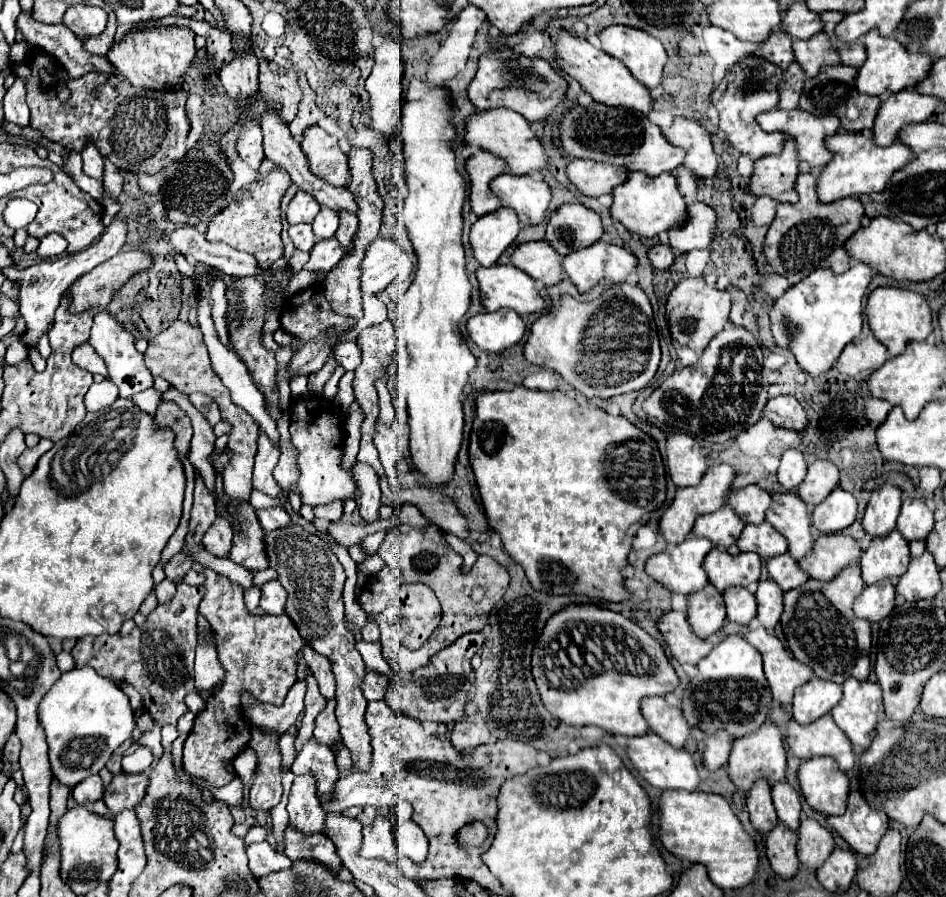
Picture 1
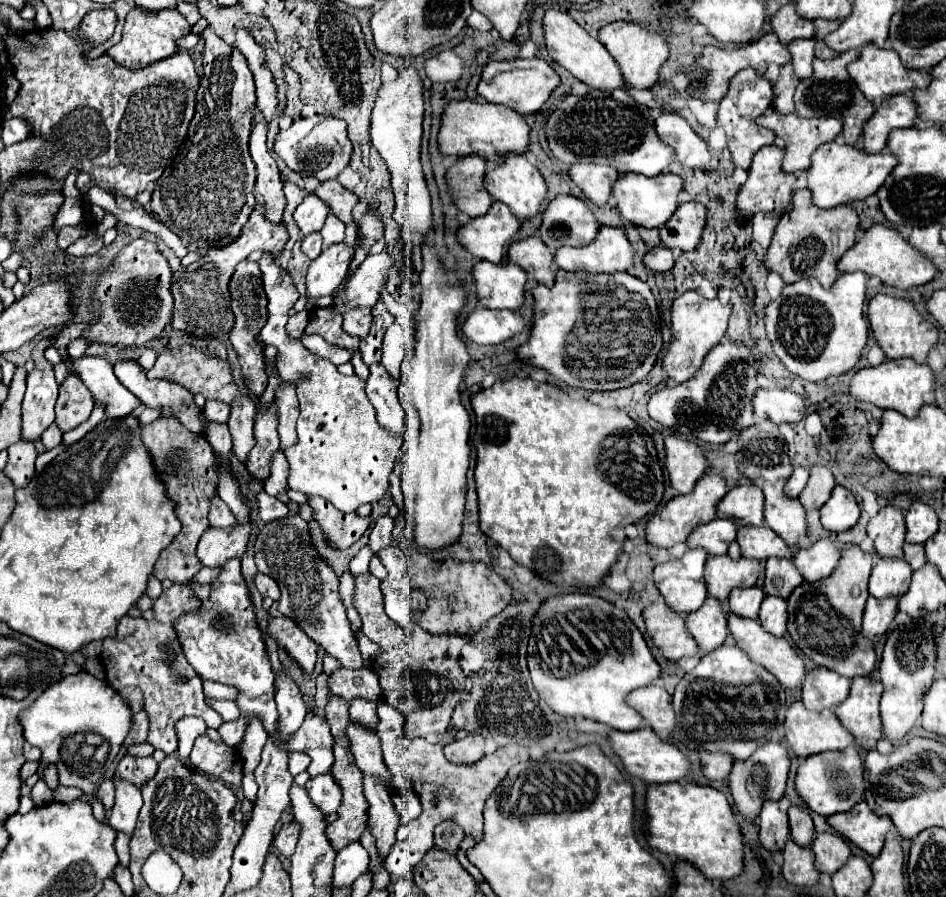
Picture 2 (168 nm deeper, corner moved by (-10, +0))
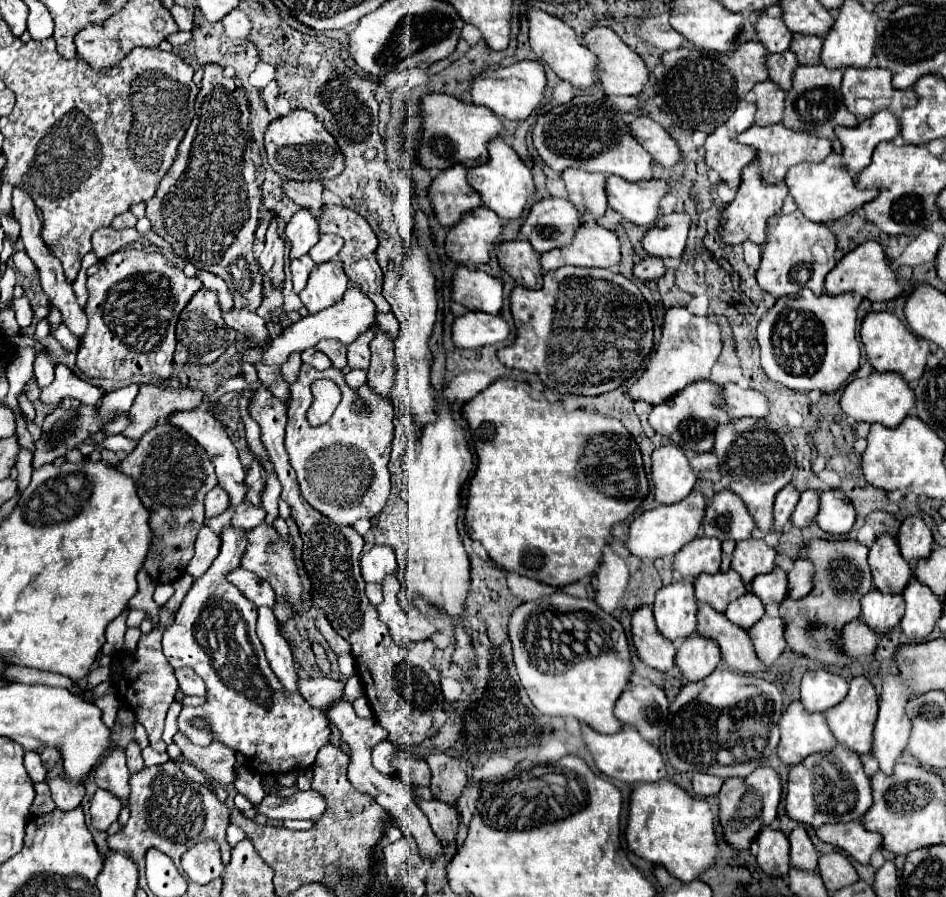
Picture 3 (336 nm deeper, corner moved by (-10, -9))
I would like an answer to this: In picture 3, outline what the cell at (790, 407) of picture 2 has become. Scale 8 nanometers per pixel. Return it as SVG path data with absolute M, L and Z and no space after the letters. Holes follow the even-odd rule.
M725 383L721 385L721 395L723 395L723 409L727 411L729 417L767 417L769 407L767 407L767 397L761 395L759 391L753 389L741 389L735 383Z

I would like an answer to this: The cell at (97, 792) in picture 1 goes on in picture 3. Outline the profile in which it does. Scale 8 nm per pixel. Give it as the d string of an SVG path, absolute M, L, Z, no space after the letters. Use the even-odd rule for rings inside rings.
M97 789L97 793L91 799L91 809L89 809L91 825L99 831L107 831L109 825L117 821L119 811L121 811L121 801L113 793Z

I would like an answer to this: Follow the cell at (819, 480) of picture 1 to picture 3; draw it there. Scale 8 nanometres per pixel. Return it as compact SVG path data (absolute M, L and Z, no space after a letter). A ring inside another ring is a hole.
M807 489L801 493L801 499L799 499L799 503L791 515L791 521L795 527L803 529L815 519L817 511L819 511L819 493L813 489Z

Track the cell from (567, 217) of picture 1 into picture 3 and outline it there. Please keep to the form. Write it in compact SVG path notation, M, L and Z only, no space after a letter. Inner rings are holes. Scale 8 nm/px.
M549 197L531 205L531 211L521 225L521 237L527 239L537 253L545 253L569 245L579 225L579 211L571 201Z

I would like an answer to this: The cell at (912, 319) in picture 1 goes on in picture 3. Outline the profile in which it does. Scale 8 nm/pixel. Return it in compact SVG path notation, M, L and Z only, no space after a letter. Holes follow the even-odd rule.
M869 313L861 323L861 341L867 353L869 363L877 373L899 373L905 381L917 381L923 375L927 355L929 355L929 343L921 337L917 337L913 331L909 331L893 313Z

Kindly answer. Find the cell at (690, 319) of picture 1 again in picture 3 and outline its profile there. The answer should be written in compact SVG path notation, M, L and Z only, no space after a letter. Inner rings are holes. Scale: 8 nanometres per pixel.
M671 307L665 313L661 341L655 349L655 357L649 359L647 369L639 375L639 379L627 389L627 395L633 401L645 401L649 405L659 405L675 393L683 391L687 385L705 381L711 375L711 367L715 365L721 353L721 329L717 323L709 321L709 317L691 315L685 307Z

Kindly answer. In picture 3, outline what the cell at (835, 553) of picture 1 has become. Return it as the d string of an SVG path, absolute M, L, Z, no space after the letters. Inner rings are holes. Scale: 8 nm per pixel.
M795 559L793 569L789 571L789 585L787 585L787 597L789 599L803 599L811 591L811 577L813 577L813 565L807 559Z

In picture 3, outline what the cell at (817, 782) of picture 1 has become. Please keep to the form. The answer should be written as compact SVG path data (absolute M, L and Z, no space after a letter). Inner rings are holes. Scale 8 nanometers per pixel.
M837 745L833 751L813 753L789 771L785 813L797 823L811 825L815 829L825 823L849 823L861 819L871 805L871 781L863 771L861 759L843 745Z

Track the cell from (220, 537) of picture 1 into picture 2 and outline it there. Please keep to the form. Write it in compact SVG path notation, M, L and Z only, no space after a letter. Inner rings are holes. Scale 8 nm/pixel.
M219 498L211 502L209 522L211 522L213 528L231 528L231 526L237 526L239 524L235 520L235 514L231 512L231 508L227 508L227 504L223 500L219 500Z

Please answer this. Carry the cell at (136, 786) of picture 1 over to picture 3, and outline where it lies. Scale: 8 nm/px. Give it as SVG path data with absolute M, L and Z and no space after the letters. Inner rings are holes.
M131 741L131 743L127 745L125 753L127 753L127 767L129 767L131 773L137 773L139 769L145 767L145 765L143 765L143 757L141 757L141 749L139 749L139 745L137 745L135 741Z

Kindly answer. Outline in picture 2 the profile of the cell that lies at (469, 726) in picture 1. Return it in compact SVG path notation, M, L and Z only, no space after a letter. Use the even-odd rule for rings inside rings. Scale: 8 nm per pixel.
M473 732L463 740L455 740L445 746L445 756L451 762L477 762L485 756L485 738L479 732Z

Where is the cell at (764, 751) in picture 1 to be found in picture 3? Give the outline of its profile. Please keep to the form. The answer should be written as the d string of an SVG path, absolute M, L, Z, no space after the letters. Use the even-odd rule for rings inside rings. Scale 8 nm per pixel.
M763 765L755 769L747 779L727 779L719 791L719 823L723 827L723 839L737 851L749 849L763 825L769 825L777 817L777 805L781 799L779 775Z

